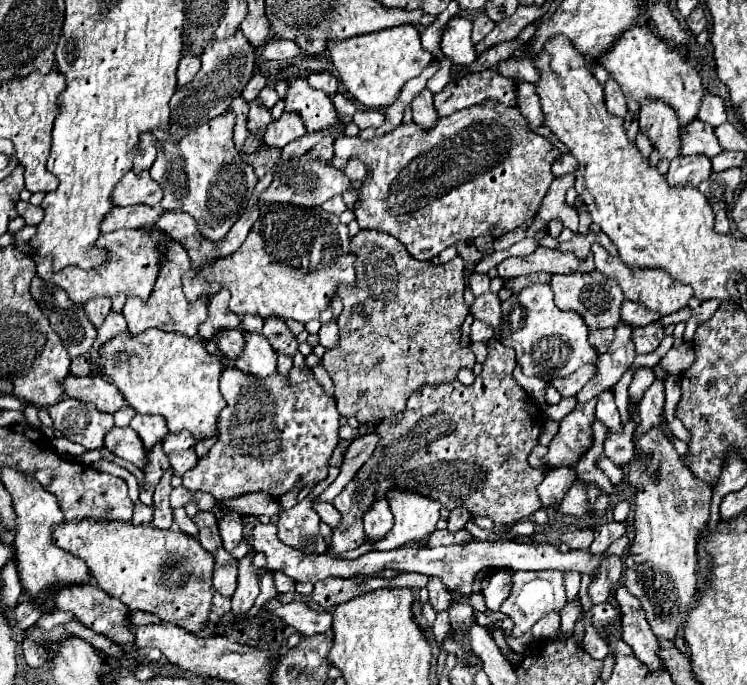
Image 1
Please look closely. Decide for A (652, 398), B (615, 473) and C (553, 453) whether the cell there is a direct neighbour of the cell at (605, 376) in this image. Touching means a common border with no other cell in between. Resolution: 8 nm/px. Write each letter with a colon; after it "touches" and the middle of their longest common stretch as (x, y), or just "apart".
A: apart
B: apart
C: touches (587, 401)

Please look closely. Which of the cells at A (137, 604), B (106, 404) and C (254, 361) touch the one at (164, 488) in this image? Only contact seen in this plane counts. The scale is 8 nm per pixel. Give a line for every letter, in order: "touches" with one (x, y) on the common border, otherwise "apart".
A: touches (161, 528)
B: apart
C: apart

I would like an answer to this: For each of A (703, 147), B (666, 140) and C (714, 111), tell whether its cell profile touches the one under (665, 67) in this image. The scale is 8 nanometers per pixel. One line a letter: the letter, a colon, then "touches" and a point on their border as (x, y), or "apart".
A: touches (689, 122)
B: touches (667, 104)
C: touches (700, 104)

